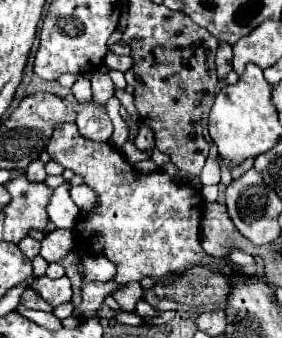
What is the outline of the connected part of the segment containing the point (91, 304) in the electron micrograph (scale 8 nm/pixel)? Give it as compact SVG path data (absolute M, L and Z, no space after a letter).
M83 282L83 302L75 308L75 318L91 318L93 312L101 306L103 298L115 290L123 288L117 282Z

